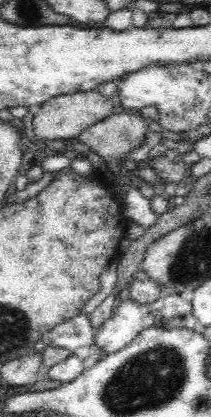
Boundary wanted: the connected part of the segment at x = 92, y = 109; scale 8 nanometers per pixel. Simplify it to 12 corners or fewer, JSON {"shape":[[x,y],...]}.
{"shape":[[96,91],[60,95],[34,110],[42,140],[65,143],[114,112]]}

